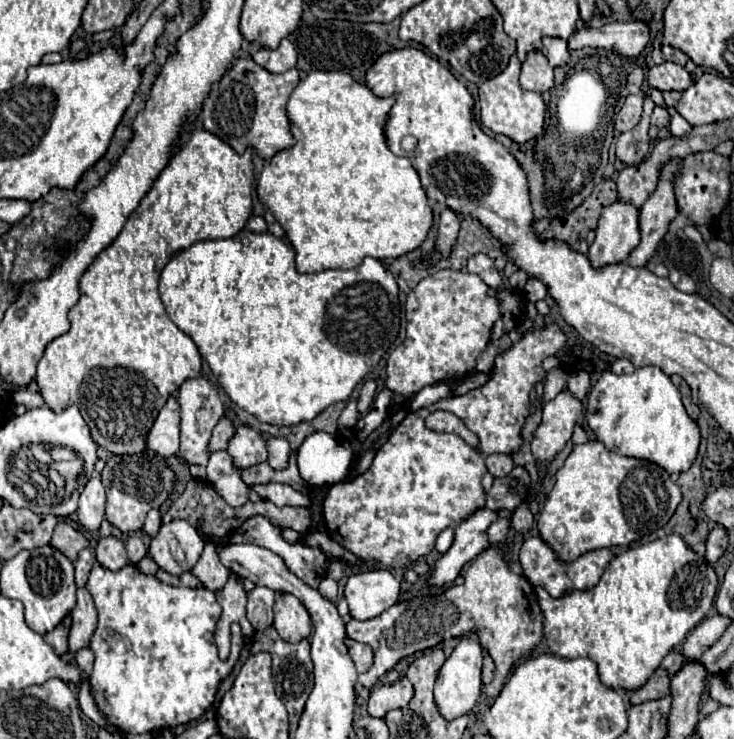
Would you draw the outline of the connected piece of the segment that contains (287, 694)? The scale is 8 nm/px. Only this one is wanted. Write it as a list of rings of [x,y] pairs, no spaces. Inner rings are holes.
[[[264,628],[260,632],[256,632],[256,638],[252,642],[252,652],[260,652],[266,650],[272,654],[274,660],[274,686],[276,686],[276,694],[280,696],[280,700],[284,702],[286,710],[288,710],[288,718],[292,722],[296,722],[304,710],[306,704],[306,696],[310,694],[310,688],[314,686],[314,676],[312,676],[312,660],[310,660],[310,642],[302,640],[298,644],[290,644],[286,640],[282,640],[274,628]]]

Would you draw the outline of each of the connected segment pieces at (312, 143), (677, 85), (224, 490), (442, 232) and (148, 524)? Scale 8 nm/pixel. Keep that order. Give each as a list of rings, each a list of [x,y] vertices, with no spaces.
[[[314,70],[294,88],[288,116],[296,144],[278,152],[264,166],[256,190],[260,202],[274,214],[294,246],[298,272],[356,268],[366,256],[376,260],[400,258],[426,240],[432,226],[432,208],[426,192],[410,160],[394,156],[386,146],[384,124],[394,102],[394,96],[378,98],[344,72]]]
[[[664,62],[660,66],[650,68],[648,82],[652,88],[658,88],[658,90],[680,90],[680,92],[692,84],[686,68],[674,62]]]
[[[226,450],[210,454],[206,472],[208,472],[208,484],[230,506],[236,508],[236,506],[242,506],[248,502],[248,486],[242,482],[240,470],[234,466],[234,462]]]
[[[446,208],[440,214],[440,228],[438,228],[438,238],[436,238],[436,252],[442,256],[448,256],[460,230],[460,218],[454,210]]]
[[[152,508],[152,510],[148,512],[146,522],[144,522],[144,530],[146,530],[148,536],[156,536],[156,532],[158,532],[158,528],[160,528],[160,524],[162,524],[160,516],[162,516],[162,510],[160,510],[160,508]]]

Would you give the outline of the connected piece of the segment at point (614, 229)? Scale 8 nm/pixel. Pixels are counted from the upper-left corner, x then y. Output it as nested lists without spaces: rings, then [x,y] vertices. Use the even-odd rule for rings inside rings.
[[[614,202],[606,206],[598,220],[596,238],[588,250],[592,268],[626,262],[628,254],[638,246],[638,242],[638,210],[626,202]]]

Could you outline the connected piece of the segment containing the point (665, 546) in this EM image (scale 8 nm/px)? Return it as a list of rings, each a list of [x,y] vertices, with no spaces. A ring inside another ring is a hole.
[[[676,534],[628,548],[612,558],[600,582],[590,590],[568,590],[562,598],[552,598],[544,588],[536,588],[542,608],[543,632],[548,648],[558,658],[586,656],[596,662],[604,686],[614,690],[636,690],[654,674],[662,658],[678,646],[686,634],[706,618],[716,594],[718,578],[702,556],[692,552]]]

